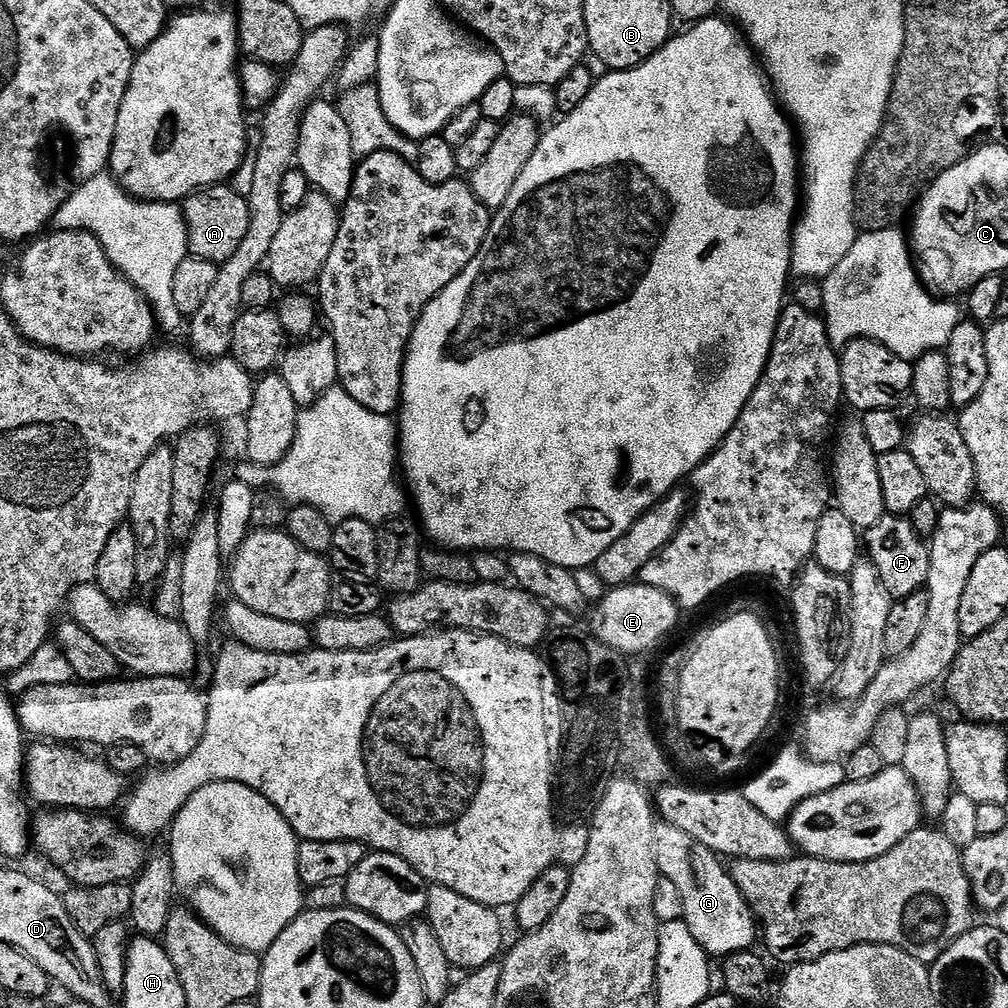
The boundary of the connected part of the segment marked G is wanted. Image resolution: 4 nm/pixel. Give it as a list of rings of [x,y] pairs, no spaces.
[[[657,823],[654,830],[654,854],[660,875],[670,878],[682,894],[684,919],[694,934],[694,942],[712,958],[733,956],[738,952],[749,951],[758,940],[758,920],[752,907],[732,881],[731,871],[723,868],[721,857],[711,852],[702,842],[690,838],[674,826]]]

